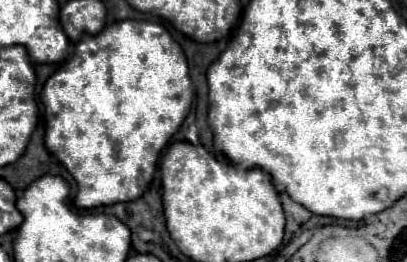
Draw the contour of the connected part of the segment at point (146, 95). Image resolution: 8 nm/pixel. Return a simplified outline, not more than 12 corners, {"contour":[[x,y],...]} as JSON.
{"contour":[[164,25],[86,35],[44,83],[76,207],[132,201],[194,91]]}

